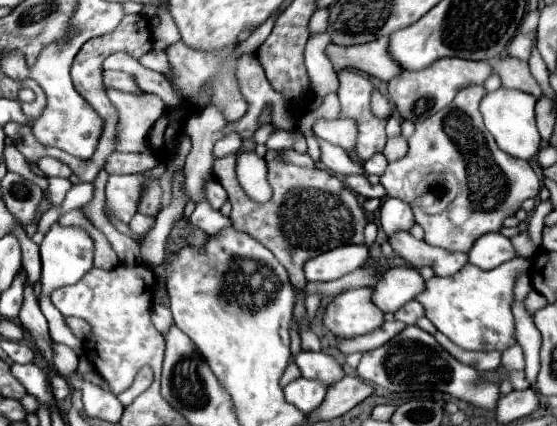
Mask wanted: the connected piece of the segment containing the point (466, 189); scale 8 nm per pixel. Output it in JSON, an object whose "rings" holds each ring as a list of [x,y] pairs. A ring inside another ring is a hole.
{"rings":[[[483,86],[459,90],[449,108],[417,124],[415,134],[409,138],[407,156],[391,162],[381,176],[381,184],[389,190],[389,196],[411,204],[417,224],[425,230],[427,244],[449,252],[469,252],[479,236],[501,230],[503,220],[513,216],[527,198],[535,198],[541,188],[541,180],[531,164],[505,154],[491,132],[487,132],[479,112],[479,102],[485,94],[487,90]],[[445,170],[459,182],[459,194],[443,212],[425,214],[417,202],[419,186],[425,176],[445,174]],[[450,215],[459,218],[459,222],[452,222]]]}

